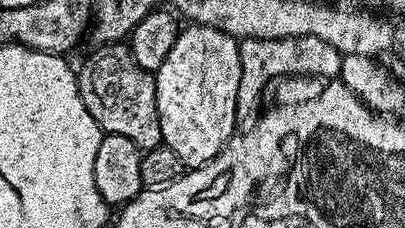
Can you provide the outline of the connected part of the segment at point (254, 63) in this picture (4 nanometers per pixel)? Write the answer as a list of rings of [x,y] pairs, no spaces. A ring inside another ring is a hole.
[[[301,36],[300,38],[282,38],[281,40],[261,40],[260,38],[244,38],[239,42],[241,56],[241,84],[237,84],[236,119],[243,120],[255,110],[263,89],[274,78],[283,78],[286,74],[312,74],[322,80],[338,79],[343,55],[337,52],[325,40],[317,40],[317,36]]]

